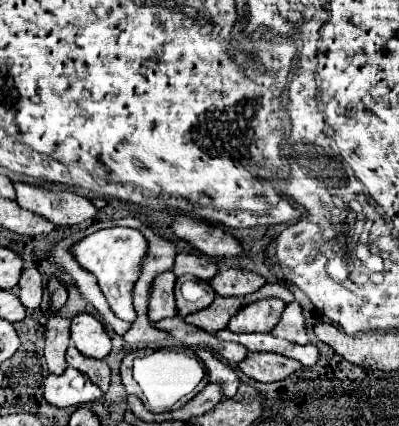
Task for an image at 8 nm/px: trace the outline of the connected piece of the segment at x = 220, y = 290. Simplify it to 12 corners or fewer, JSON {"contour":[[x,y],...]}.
{"contour":[[221,270],[211,280],[219,296],[247,296],[267,280],[257,272]]}

